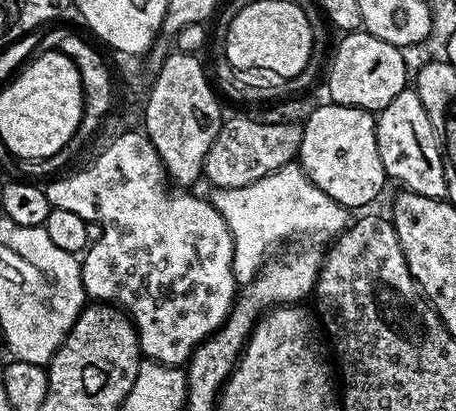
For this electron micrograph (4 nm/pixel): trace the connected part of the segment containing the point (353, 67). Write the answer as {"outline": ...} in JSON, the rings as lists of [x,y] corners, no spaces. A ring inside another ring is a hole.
{"outline":[[[361,29],[343,34],[328,73],[329,100],[345,107],[377,113],[407,88],[408,65],[403,50]]]}

